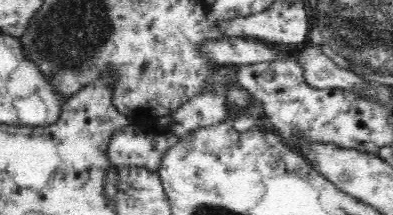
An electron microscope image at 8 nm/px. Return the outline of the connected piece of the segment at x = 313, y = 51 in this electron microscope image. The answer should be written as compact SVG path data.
M311 40L306 42L297 61L303 66L305 81L317 89L359 91L369 82L353 70L337 66Z

